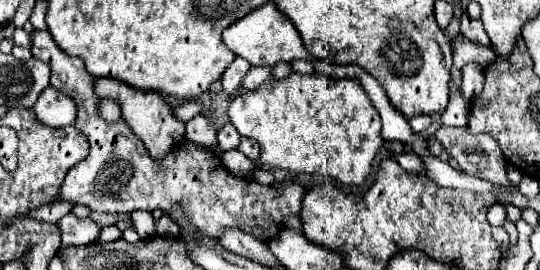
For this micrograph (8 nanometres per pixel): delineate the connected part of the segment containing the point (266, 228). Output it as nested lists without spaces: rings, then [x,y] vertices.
[[[31,32],[33,56],[47,62],[51,66],[51,86],[71,96],[77,104],[77,128],[89,140],[89,156],[81,160],[73,170],[69,170],[59,198],[85,204],[93,212],[133,212],[133,210],[149,210],[161,208],[167,216],[171,216],[179,228],[181,236],[189,234],[189,238],[213,238],[221,240],[221,234],[227,228],[241,230],[245,234],[253,234],[261,242],[271,242],[281,228],[285,226],[285,218],[297,216],[303,200],[303,186],[299,182],[279,182],[271,186],[263,186],[255,180],[243,180],[223,166],[221,158],[215,156],[213,150],[199,146],[191,140],[175,142],[169,154],[163,160],[151,158],[145,144],[129,130],[125,120],[107,122],[99,114],[101,98],[97,98],[93,90],[95,78],[85,70],[81,58],[67,56],[53,42],[51,34]]]

